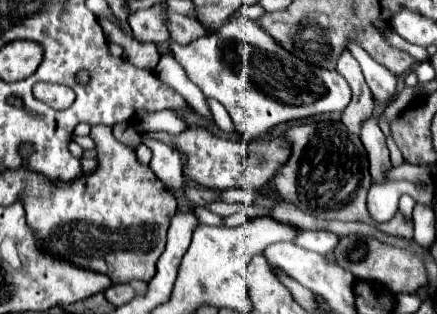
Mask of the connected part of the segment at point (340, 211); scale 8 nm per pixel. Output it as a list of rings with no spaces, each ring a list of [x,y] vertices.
[[[314,122],[314,124],[294,124],[292,128],[288,128],[286,138],[290,138],[292,142],[292,154],[288,158],[288,162],[280,168],[280,174],[274,178],[276,190],[280,194],[280,198],[284,198],[286,202],[298,206],[302,212],[312,214],[316,218],[324,218],[324,220],[344,220],[344,222],[366,222],[382,232],[388,232],[392,236],[403,238],[413,238],[414,225],[413,220],[406,220],[400,210],[396,212],[394,218],[382,224],[376,224],[366,208],[366,194],[368,188],[372,184],[370,180],[370,172],[368,172],[368,158],[366,158],[366,150],[360,142],[360,138],[348,130],[344,130],[342,122]]]

